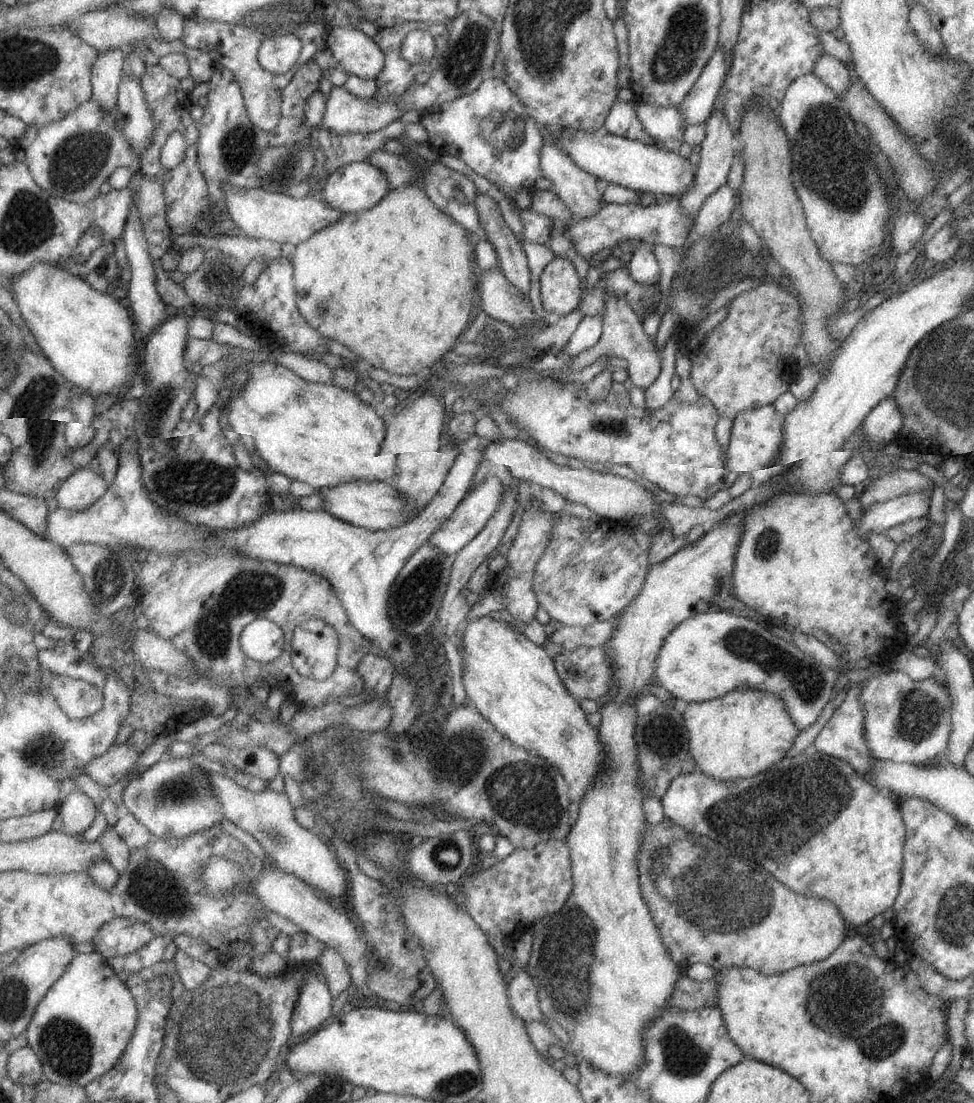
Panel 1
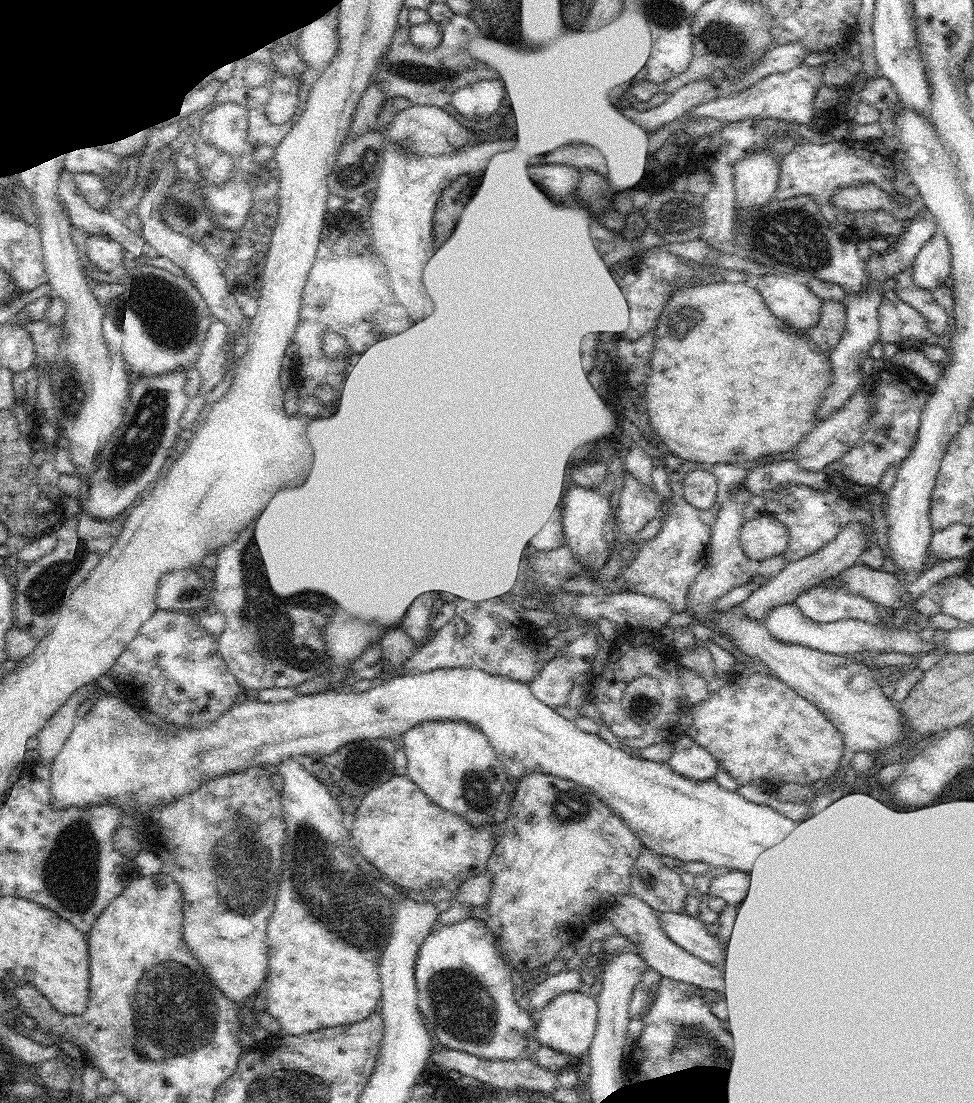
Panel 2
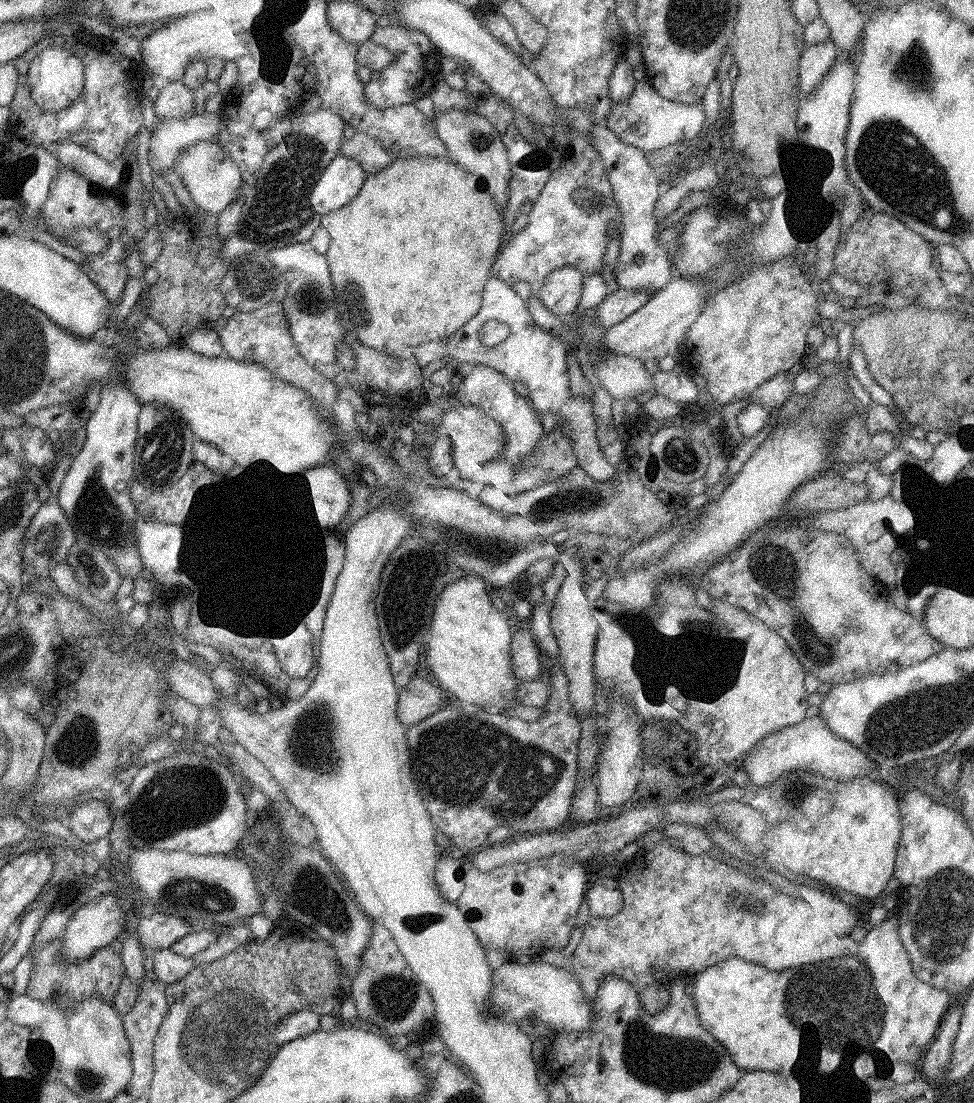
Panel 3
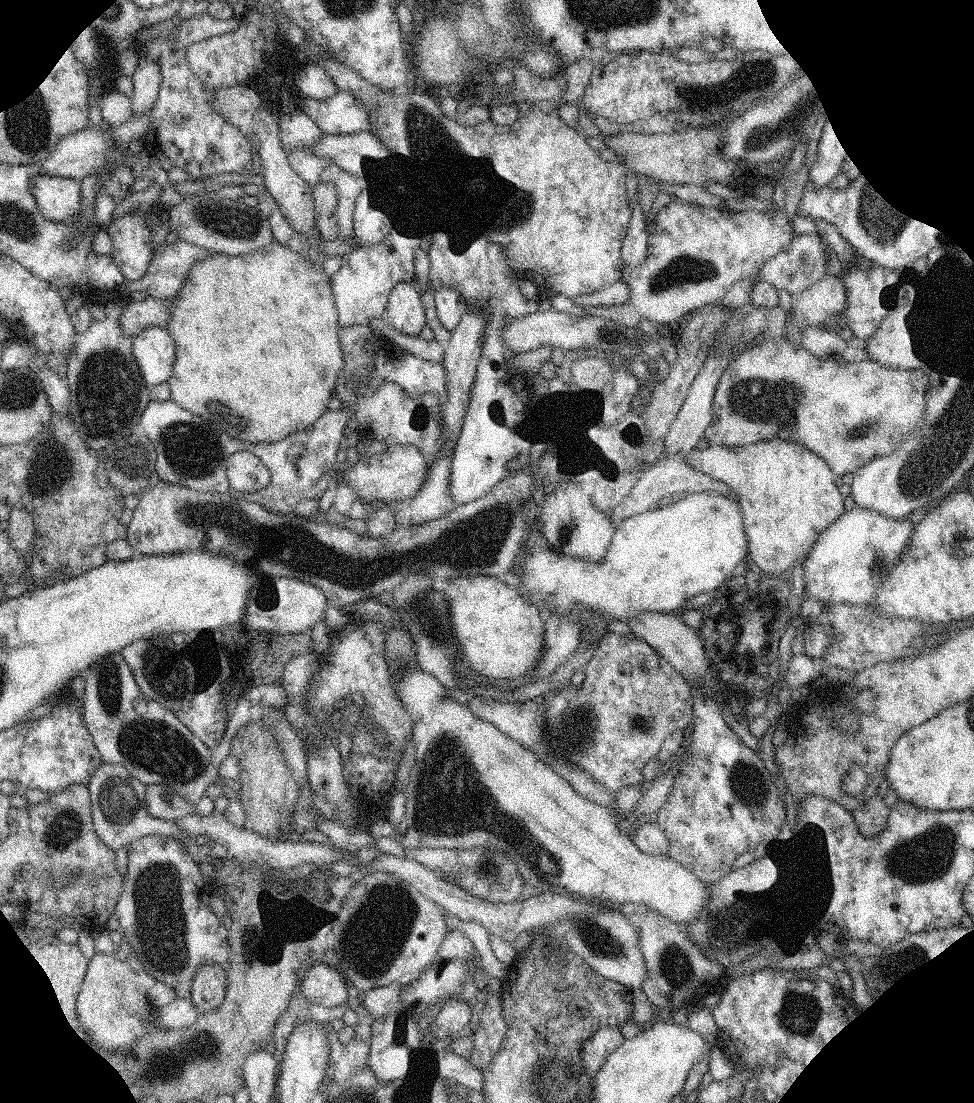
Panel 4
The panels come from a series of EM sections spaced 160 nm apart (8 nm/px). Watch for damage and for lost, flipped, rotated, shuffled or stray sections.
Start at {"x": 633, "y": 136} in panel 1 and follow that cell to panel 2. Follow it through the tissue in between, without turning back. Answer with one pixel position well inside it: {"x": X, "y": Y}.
{"x": 956, "y": 540}

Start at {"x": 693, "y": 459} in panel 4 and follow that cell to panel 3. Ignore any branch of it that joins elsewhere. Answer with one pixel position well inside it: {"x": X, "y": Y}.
{"x": 757, "y": 688}

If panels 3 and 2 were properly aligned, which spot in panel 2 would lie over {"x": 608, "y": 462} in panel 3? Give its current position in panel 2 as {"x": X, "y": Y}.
{"x": 606, "y": 636}

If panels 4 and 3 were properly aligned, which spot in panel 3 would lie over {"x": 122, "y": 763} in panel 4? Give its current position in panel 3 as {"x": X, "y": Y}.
{"x": 74, "y": 515}

